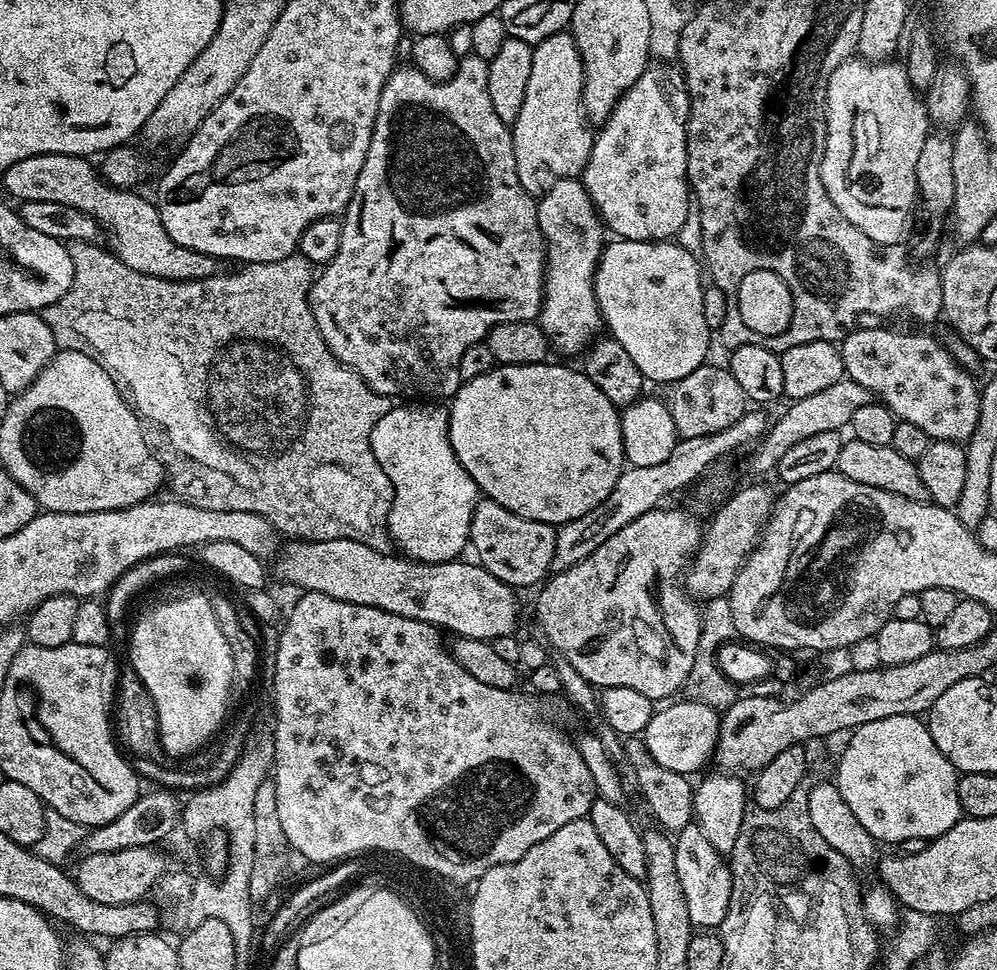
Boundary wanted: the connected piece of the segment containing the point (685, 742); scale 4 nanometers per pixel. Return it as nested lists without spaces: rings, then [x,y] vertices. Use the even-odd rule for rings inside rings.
[[[685,698],[668,702],[661,710],[653,711],[642,739],[646,750],[650,750],[650,758],[666,770],[674,770],[685,774],[693,774],[703,766],[707,760],[711,761],[716,754],[716,743],[720,733],[721,713],[702,701]],[[676,703],[677,704],[672,704]]]

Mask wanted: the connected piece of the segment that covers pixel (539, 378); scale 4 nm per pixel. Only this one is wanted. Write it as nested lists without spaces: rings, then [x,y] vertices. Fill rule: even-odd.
[[[545,362],[530,366],[501,364],[491,368],[478,378],[463,381],[456,395],[450,400],[448,429],[450,430],[450,442],[454,446],[454,454],[458,454],[458,462],[462,462],[462,466],[470,474],[470,478],[474,478],[476,487],[487,499],[506,506],[506,510],[510,510],[522,518],[559,526],[574,518],[582,518],[582,514],[594,510],[594,506],[601,504],[610,494],[610,490],[614,490],[614,482],[618,482],[620,473],[624,471],[626,459],[623,430],[620,428],[621,413],[618,411],[617,405],[612,404],[610,398],[606,398],[606,394],[602,394],[602,390],[598,390],[598,386],[594,386],[594,382],[590,382],[590,378],[585,376],[583,371],[576,369],[575,372],[574,369],[567,368],[564,364],[552,363]]]

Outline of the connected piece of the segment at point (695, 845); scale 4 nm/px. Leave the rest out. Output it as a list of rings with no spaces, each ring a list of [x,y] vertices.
[[[695,822],[688,823],[674,836],[674,863],[678,879],[682,881],[682,895],[690,913],[690,922],[696,930],[716,930],[726,918],[732,893],[732,869],[725,855],[714,850],[709,839]]]

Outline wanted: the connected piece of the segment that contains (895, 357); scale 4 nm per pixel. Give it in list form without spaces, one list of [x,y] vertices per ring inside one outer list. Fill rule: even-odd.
[[[860,326],[843,337],[838,347],[847,379],[866,386],[897,418],[926,430],[929,441],[967,442],[974,434],[980,388],[934,337],[924,332],[891,332],[888,328]]]

